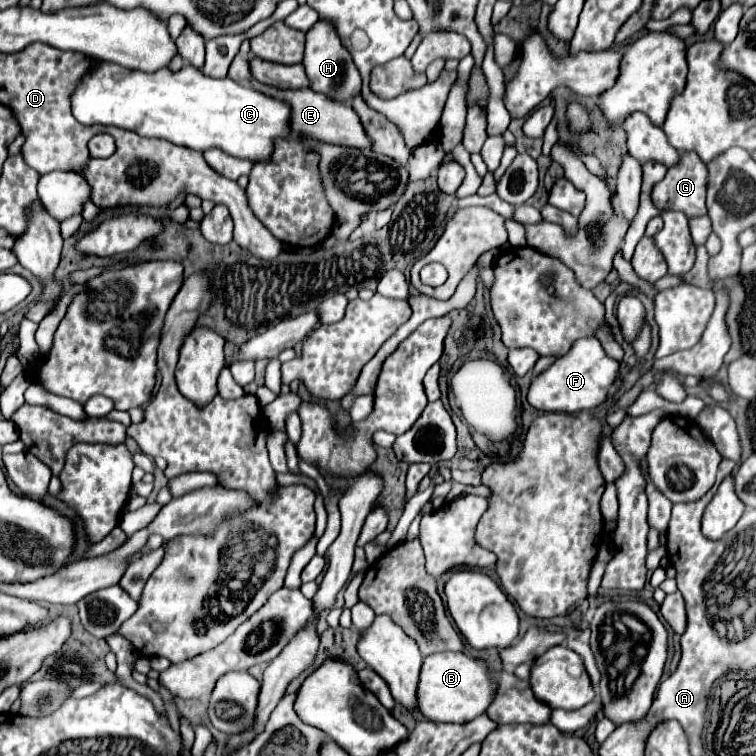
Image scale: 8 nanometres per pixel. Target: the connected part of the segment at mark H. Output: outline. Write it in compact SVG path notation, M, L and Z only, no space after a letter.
M318 21L314 23L314 27L306 33L306 51L304 51L304 59L302 65L306 67L306 75L310 81L310 89L316 93L322 93L334 101L342 101L342 103L350 103L354 97L360 95L360 73L348 53L348 49L344 45L340 45L338 35L334 33L334 29L330 29L330 25L326 25L326 21Z

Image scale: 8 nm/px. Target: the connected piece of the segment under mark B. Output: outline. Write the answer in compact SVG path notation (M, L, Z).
M434 653L424 659L418 679L418 691L416 691L416 709L430 721L438 723L466 723L474 717L482 715L486 711L486 705L490 705L490 697L494 697L494 673L474 657L468 657L466 653Z

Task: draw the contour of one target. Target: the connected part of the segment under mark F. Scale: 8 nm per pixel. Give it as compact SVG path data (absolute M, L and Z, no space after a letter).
M584 337L572 343L570 351L558 357L544 373L532 377L528 403L536 409L544 411L562 411L562 413L576 413L582 409L592 409L606 399L608 387L618 377L618 361L608 357L596 337Z

